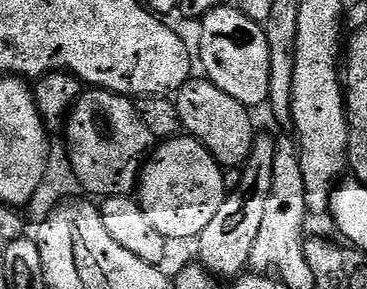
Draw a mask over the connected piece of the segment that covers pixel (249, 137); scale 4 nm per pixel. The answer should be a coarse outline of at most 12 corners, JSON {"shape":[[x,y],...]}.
{"shape":[[205,77],[176,91],[183,131],[223,168],[254,150],[251,111]]}

